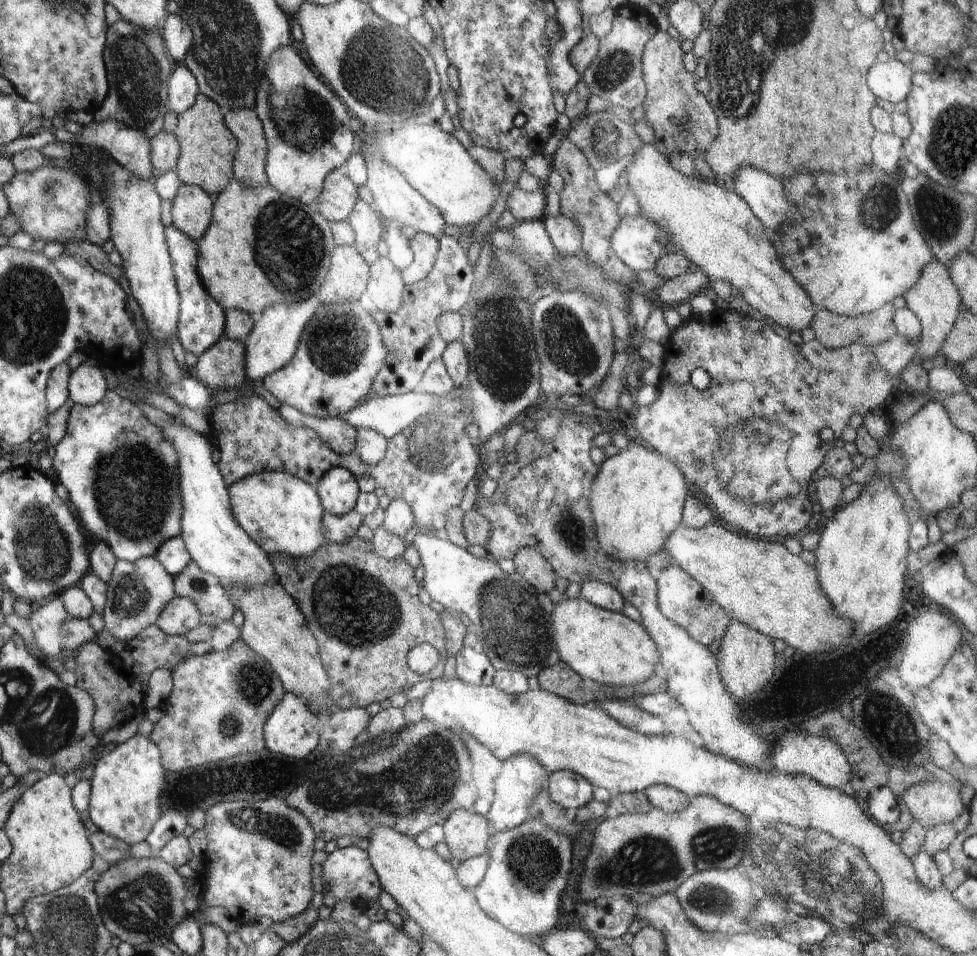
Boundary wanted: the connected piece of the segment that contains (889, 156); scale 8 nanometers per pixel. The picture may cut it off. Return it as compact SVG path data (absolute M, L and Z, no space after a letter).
M875 132L871 140L872 167L894 174L903 157L902 141L894 132Z

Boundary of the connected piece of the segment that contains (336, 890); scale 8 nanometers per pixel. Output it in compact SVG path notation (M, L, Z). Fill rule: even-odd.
M344 847L334 850L330 853L323 865L323 879L326 893L332 894L334 900L344 902L344 904L353 904L365 910L368 908L368 902L378 899L380 894L380 880L376 874L370 856L360 847Z

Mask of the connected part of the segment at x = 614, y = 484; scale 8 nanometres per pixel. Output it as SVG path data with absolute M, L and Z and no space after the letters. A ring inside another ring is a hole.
M640 441L619 450L599 466L592 482L592 514L604 554L620 562L643 562L664 549L664 544L682 522L688 494L684 475L668 455L658 454Z

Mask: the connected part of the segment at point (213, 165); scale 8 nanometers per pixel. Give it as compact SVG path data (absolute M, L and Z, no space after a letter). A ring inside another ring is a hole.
M198 93L194 104L177 116L174 132L180 152L176 174L185 185L199 186L210 194L220 194L234 179L233 162L237 151L237 138L224 124L224 113L213 100Z

